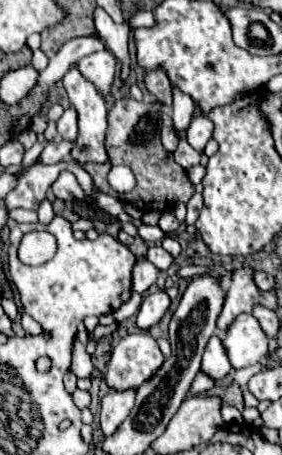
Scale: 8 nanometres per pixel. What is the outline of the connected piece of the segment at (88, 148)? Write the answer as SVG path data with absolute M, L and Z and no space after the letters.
M72 67L64 79L62 79L70 105L76 109L78 113L78 139L74 141L72 147L72 157L74 161L78 161L80 165L84 163L108 163L108 155L104 149L104 135L106 135L106 101L102 99L102 95L96 91L96 87L92 83L88 83L76 67Z

